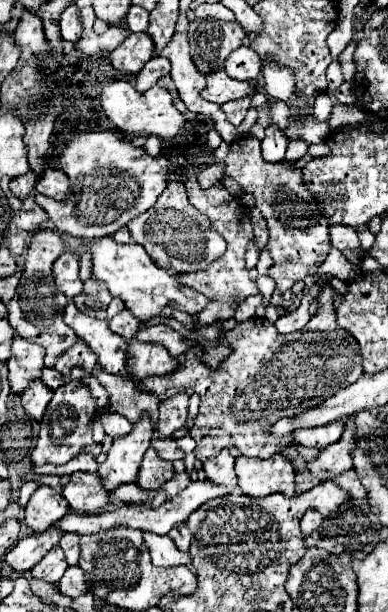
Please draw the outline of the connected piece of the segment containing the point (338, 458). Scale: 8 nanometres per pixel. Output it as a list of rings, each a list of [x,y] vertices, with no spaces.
[[[354,414],[346,418],[346,428],[344,428],[342,438],[336,444],[324,448],[318,460],[308,464],[308,468],[320,480],[330,480],[334,474],[340,474],[352,468],[350,450],[354,450]]]

